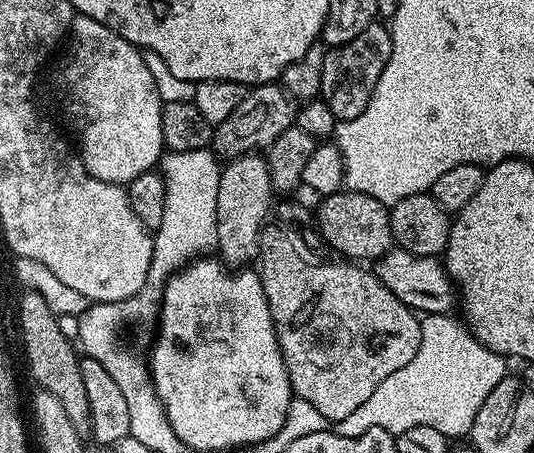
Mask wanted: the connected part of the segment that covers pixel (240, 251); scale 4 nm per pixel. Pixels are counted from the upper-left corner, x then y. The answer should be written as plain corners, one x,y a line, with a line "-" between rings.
261,154
241,155
221,168
220,185
216,189
216,251
227,267
242,269
259,258
262,233
271,218
274,198
276,192
270,170

